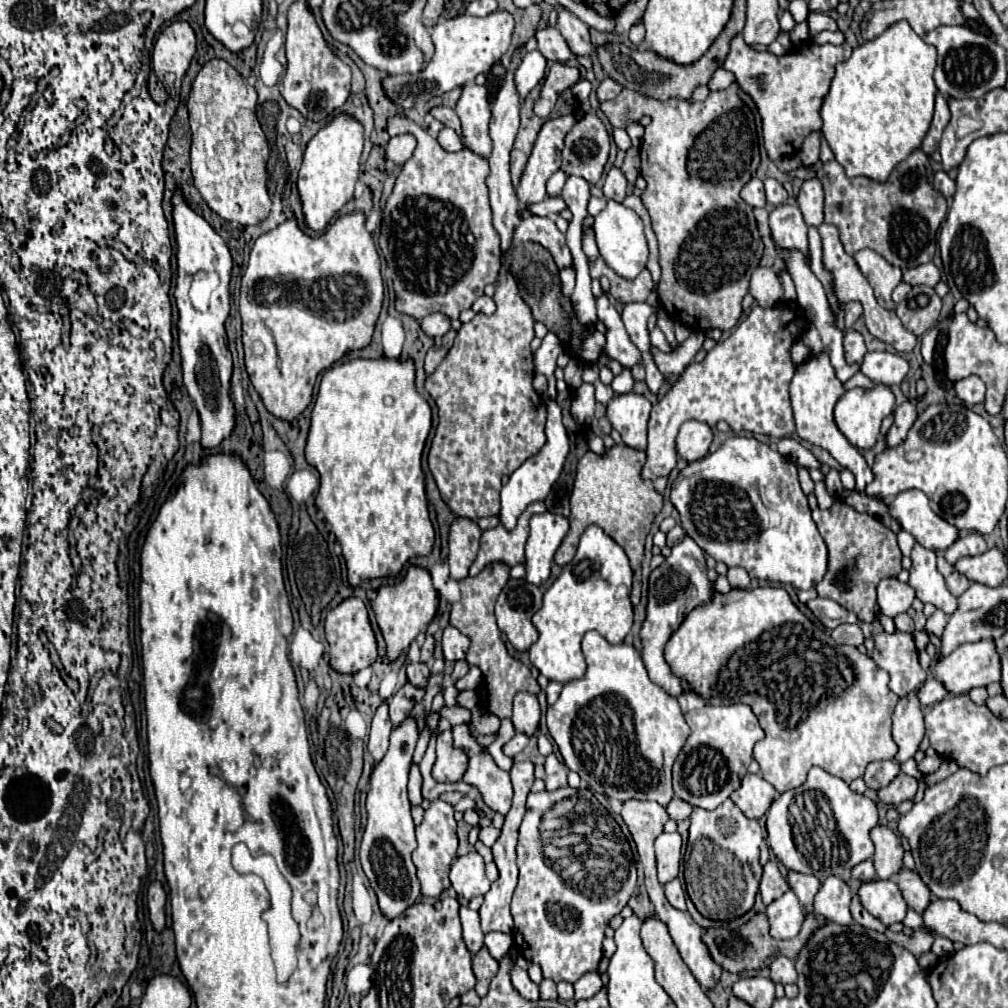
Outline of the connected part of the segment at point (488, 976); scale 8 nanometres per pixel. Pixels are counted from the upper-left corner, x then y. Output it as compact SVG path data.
M481 948L475 956L473 956L473 972L477 976L477 984L475 984L475 992L483 998L489 990L489 984L493 980L493 976L497 974L499 962L489 954L487 948Z

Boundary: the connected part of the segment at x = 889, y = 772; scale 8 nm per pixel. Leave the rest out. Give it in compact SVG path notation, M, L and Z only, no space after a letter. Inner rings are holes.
M881 760L881 762L871 762L865 770L865 784L871 790L881 790L887 784L891 784L891 780L899 774L899 764L895 760Z

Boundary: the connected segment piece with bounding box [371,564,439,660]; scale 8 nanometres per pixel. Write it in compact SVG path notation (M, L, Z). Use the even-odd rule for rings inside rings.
M411 564L401 582L391 586L381 586L377 590L377 598L373 600L371 606L375 610L377 624L387 642L387 656L389 660L395 660L417 638L417 634L429 626L429 622L437 612L439 600L437 600L437 590L433 588L431 574L425 568Z

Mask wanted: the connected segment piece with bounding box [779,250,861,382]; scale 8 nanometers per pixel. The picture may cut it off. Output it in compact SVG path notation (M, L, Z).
M779 250L779 256L785 260L787 270L789 270L791 278L793 278L793 282L795 282L795 288L797 288L797 306L805 312L807 320L809 320L811 324L815 324L815 328L819 330L821 340L823 340L823 346L825 346L825 350L829 352L829 358L831 358L831 364L833 364L833 368L835 368L837 378L839 378L841 382L847 382L855 372L859 372L861 364L849 364L849 362L845 360L843 334L841 334L841 330L839 330L837 324L835 324L835 314L833 314L833 310L831 310L831 306L829 306L829 302L827 302L827 294L825 294L825 290L823 290L823 284L821 284L821 282L817 280L817 276L811 272L811 268L807 266L805 256L803 256L801 252L797 252L797 250L795 250L795 252Z

